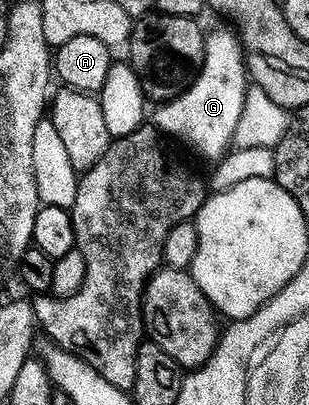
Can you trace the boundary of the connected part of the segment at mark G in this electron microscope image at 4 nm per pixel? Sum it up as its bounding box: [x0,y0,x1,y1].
[154,28,247,159]

